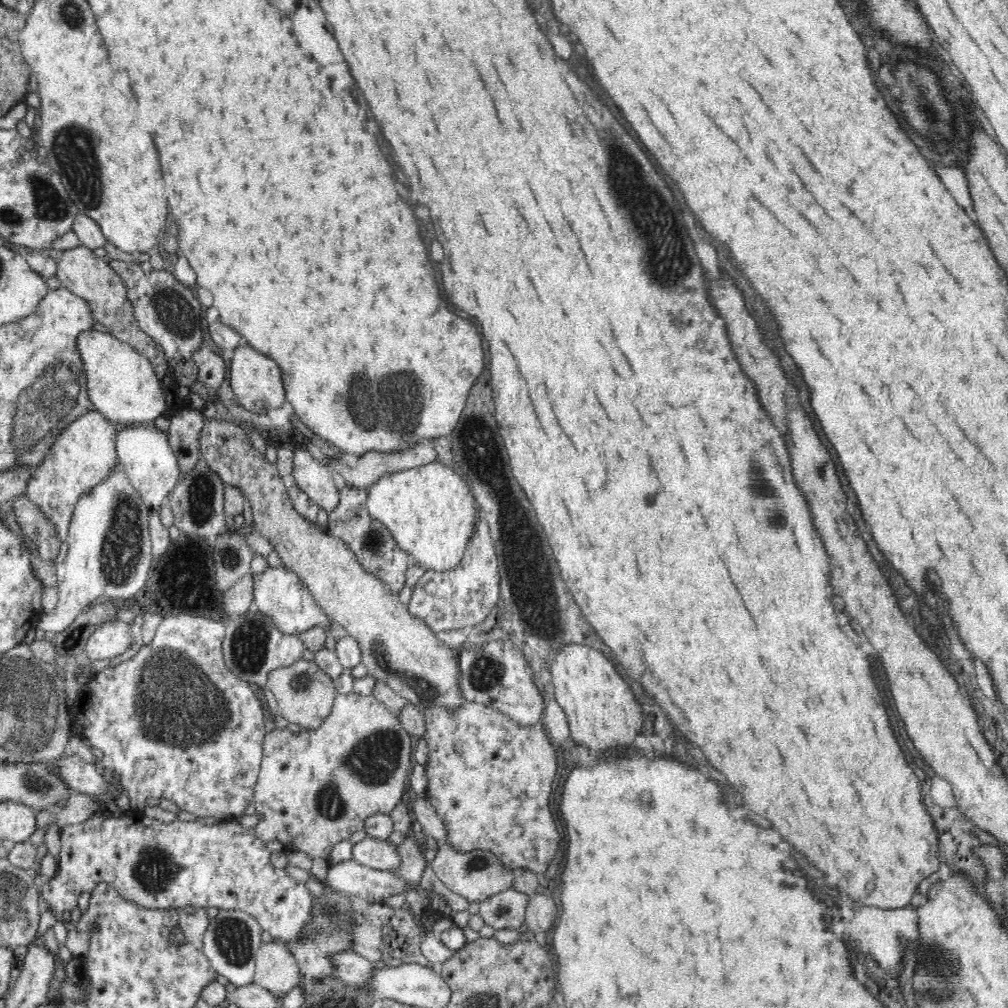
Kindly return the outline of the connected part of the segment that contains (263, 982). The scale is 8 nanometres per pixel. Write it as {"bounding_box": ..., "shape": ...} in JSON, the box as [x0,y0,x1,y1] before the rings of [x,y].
{"bounding_box":[253,940,300,997],"shape":[[[280,940],[263,942],[255,954],[253,983],[281,997],[300,982],[300,969],[294,955]]]}

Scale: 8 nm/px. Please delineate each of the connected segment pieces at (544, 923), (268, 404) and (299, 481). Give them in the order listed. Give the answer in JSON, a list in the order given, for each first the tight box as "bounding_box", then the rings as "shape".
[{"bounding_box":[525,892,557,935],"shape":[[[548,892],[538,893],[529,897],[525,925],[535,933],[548,935],[556,922],[556,914],[557,907],[551,895]]]},{"bounding_box":[228,342,287,417],"shape":[[[244,342],[238,346],[238,349],[230,353],[229,357],[232,360],[230,373],[228,373],[232,390],[236,393],[239,403],[250,415],[257,417],[260,414],[267,414],[268,410],[274,410],[287,401],[281,369],[274,360],[253,350],[250,345]]]},{"bounding_box":[292,447,340,513],"shape":[[[304,447],[294,452],[292,475],[298,488],[328,513],[338,506],[340,493],[328,471],[328,464],[319,462]]]}]

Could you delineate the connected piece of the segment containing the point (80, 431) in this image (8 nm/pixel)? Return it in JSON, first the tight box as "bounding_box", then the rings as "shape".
{"bounding_box":[25,410,120,542],"shape":[[[88,410],[78,417],[50,444],[50,450],[43,456],[42,462],[32,470],[25,491],[27,497],[37,504],[53,524],[61,542],[66,540],[66,532],[78,498],[82,498],[82,494],[88,494],[90,488],[98,486],[98,482],[106,480],[112,470],[118,467],[114,444],[120,426],[108,421],[96,410]]]}

